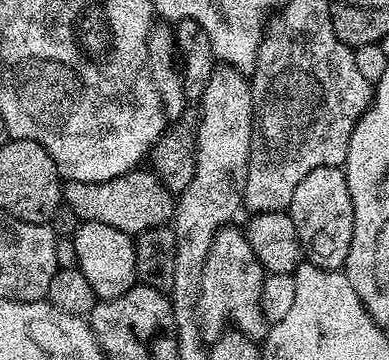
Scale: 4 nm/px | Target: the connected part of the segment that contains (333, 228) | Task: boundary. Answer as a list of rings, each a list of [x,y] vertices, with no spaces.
[[[341,167],[311,169],[311,173],[299,181],[287,214],[295,223],[295,233],[301,242],[304,258],[312,266],[328,271],[344,268],[353,232],[353,206],[351,189],[347,189],[347,177]]]

